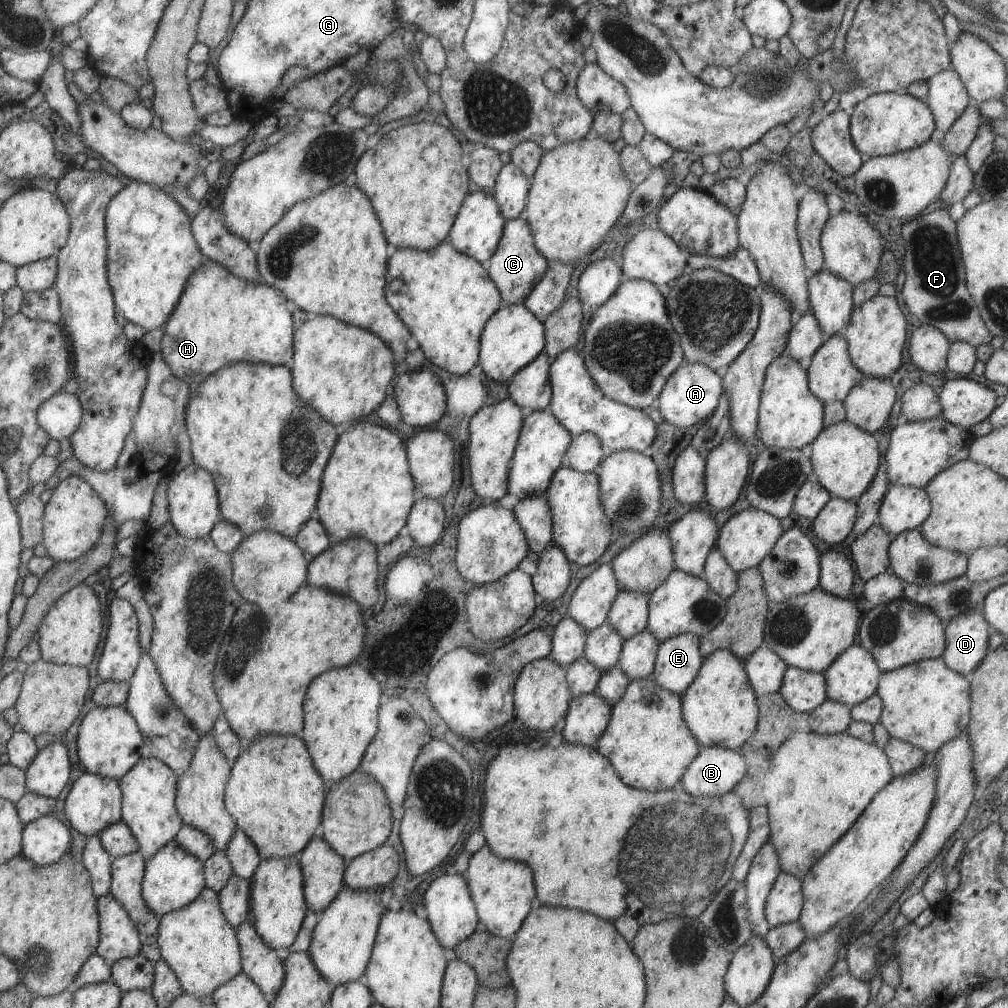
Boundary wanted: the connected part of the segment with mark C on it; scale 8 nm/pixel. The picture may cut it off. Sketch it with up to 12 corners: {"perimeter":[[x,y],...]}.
{"perimeter":[[505,221],[485,265],[503,304],[522,303],[547,270],[528,222]]}

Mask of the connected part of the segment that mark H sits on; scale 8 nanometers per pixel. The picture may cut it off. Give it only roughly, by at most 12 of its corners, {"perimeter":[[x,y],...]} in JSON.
{"perimeter":[[208,259],[164,325],[190,388],[293,356],[285,295]]}

